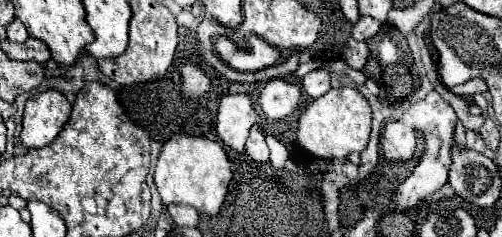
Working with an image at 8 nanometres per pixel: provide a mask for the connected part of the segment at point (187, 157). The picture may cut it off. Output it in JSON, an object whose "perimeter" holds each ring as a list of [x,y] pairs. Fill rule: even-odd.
{"perimeter":[[[177,134],[169,138],[155,166],[155,186],[165,204],[189,204],[201,214],[217,216],[229,192],[229,182],[233,178],[231,162],[219,142],[207,140],[203,136]]]}

